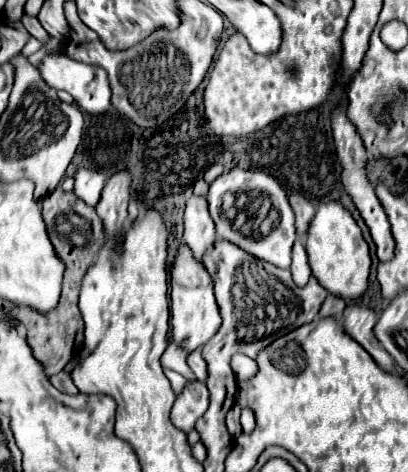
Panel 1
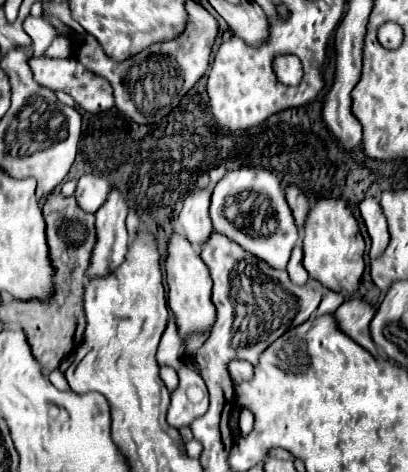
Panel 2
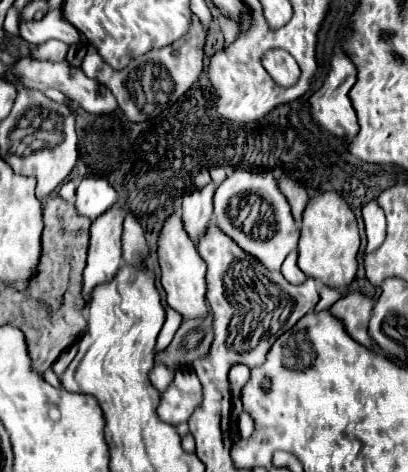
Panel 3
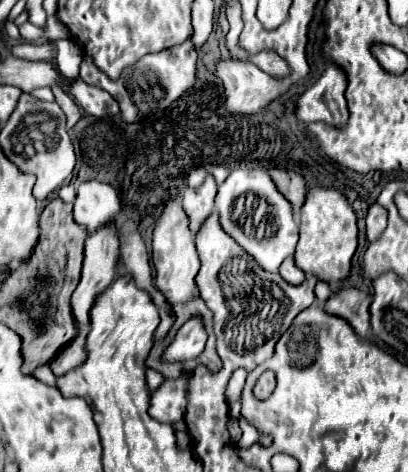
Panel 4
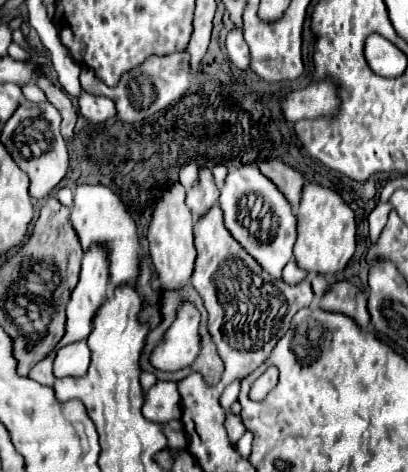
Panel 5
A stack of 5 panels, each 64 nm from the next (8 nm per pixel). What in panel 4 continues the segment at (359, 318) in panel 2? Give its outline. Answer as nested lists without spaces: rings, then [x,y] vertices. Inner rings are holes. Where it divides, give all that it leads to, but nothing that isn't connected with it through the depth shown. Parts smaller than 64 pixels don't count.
[[[342,288],[340,292],[332,294],[324,310],[328,314],[342,316],[362,340],[368,340],[370,338],[370,310],[368,310],[370,304],[372,304],[372,294],[362,292],[358,288]]]

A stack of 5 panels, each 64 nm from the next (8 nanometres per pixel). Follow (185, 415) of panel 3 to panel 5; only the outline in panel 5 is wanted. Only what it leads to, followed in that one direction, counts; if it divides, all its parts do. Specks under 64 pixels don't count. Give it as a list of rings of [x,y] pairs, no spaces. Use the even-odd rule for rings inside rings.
[[[156,382],[144,400],[142,414],[148,416],[152,422],[168,424],[170,420],[180,420],[180,392],[176,382]]]

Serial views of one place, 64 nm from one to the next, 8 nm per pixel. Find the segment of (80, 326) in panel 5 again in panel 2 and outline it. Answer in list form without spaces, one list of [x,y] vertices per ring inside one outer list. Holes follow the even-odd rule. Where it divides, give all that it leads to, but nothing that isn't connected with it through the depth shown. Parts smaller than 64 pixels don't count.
[[[112,188],[108,200],[96,212],[98,242],[92,252],[92,266],[88,270],[88,276],[106,276],[124,262],[130,242],[124,224],[126,214],[126,200],[120,196],[120,192],[116,192],[116,188]]]

